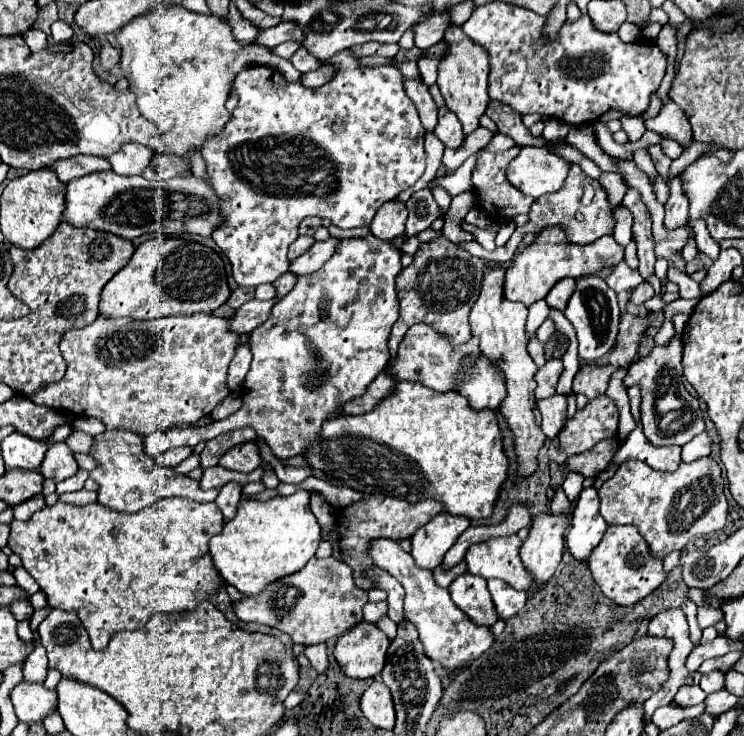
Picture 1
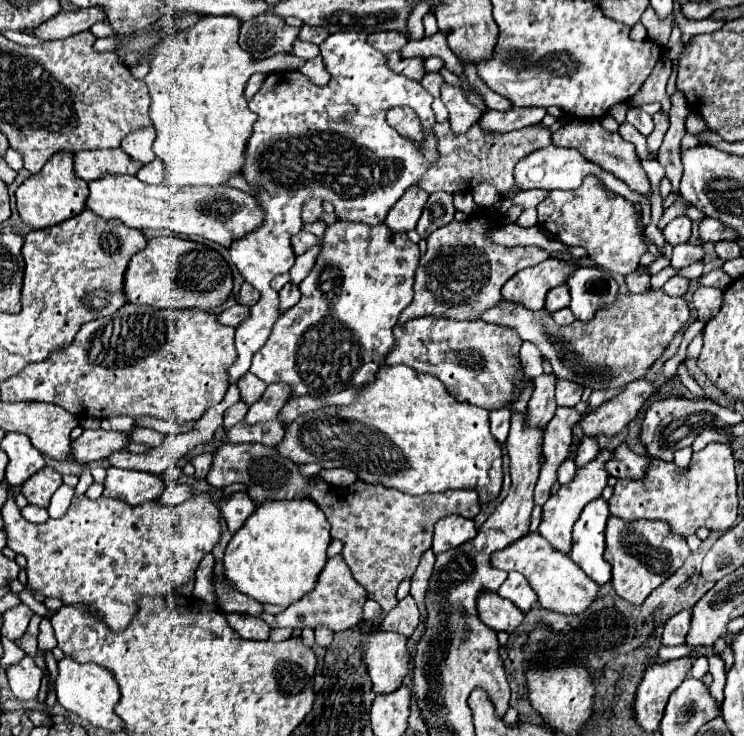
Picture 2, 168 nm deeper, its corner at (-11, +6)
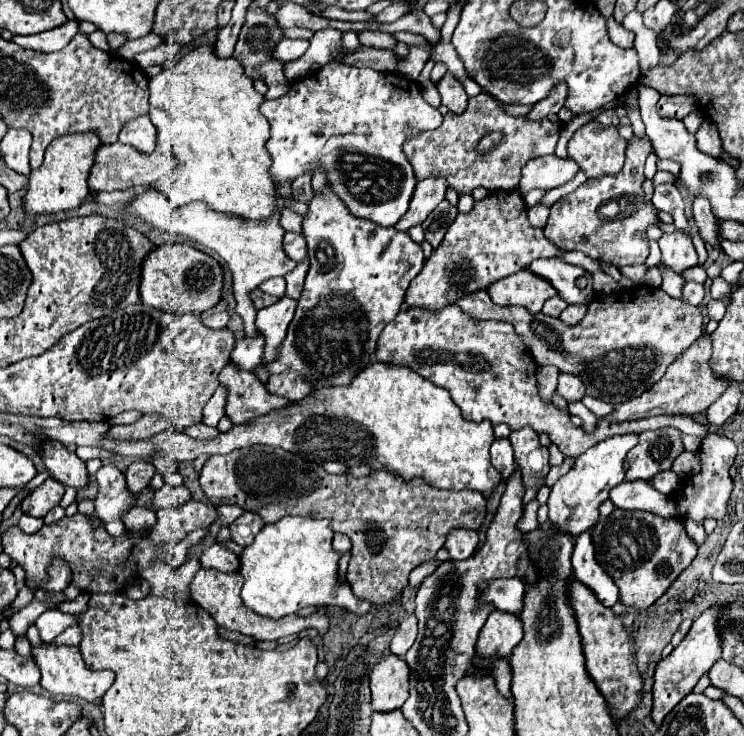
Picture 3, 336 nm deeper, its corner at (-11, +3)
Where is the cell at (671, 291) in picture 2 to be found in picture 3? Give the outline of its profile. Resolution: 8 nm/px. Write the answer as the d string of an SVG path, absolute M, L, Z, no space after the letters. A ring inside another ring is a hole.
M686 283L682 291L684 291L682 301L690 303L690 305L700 305L704 299L704 285L702 283Z

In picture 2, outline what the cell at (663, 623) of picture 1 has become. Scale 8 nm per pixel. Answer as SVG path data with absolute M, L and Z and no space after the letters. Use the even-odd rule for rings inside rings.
M678 612L676 616L672 616L664 626L662 644L664 646L682 646L682 644L686 644L686 636L688 636L688 630L690 630L690 620L692 620L690 612Z

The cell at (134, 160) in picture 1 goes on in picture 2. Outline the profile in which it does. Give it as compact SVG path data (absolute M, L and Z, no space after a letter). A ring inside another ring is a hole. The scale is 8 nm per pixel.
M140 128L132 134L128 134L122 140L122 150L136 162L140 164L148 164L156 158L156 154L152 152L152 144L156 140L156 130L154 128Z

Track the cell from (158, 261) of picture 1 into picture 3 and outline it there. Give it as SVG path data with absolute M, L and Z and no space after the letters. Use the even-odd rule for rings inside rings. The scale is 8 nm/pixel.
M170 243L154 249L142 265L140 297L144 305L170 313L204 313L222 297L222 269L216 259L186 243Z

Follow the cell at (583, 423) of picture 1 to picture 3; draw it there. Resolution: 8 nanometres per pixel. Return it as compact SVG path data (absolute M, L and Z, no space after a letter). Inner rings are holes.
M704 333L700 339L696 339L696 343L692 343L692 347L688 347L688 351L684 351L684 355L680 355L680 359L676 359L668 367L668 371L658 383L654 383L648 391L644 391L644 395L616 405L614 413L608 415L606 419L634 421L634 419L644 419L652 415L692 415L692 413L706 411L728 387L728 379L724 379L722 375L716 375L708 367L710 353L712 353L712 341L710 341L710 335Z

